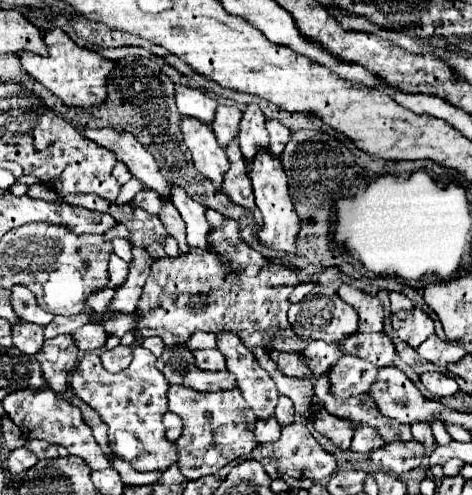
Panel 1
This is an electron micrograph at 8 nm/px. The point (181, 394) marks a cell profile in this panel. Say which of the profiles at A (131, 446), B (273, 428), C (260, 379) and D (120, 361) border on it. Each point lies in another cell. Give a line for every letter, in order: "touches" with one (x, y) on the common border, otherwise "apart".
A: touches (167, 398)
B: touches (254, 433)
C: touches (247, 405)
D: apart

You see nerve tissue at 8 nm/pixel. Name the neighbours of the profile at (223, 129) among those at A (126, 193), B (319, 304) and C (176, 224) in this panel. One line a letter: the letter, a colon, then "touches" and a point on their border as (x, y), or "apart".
A: apart
B: apart
C: apart

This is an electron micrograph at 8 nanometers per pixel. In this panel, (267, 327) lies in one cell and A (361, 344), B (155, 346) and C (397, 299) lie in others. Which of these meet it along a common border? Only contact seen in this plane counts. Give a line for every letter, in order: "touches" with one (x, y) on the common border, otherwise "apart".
A: apart
B: touches (157, 337)
C: apart

